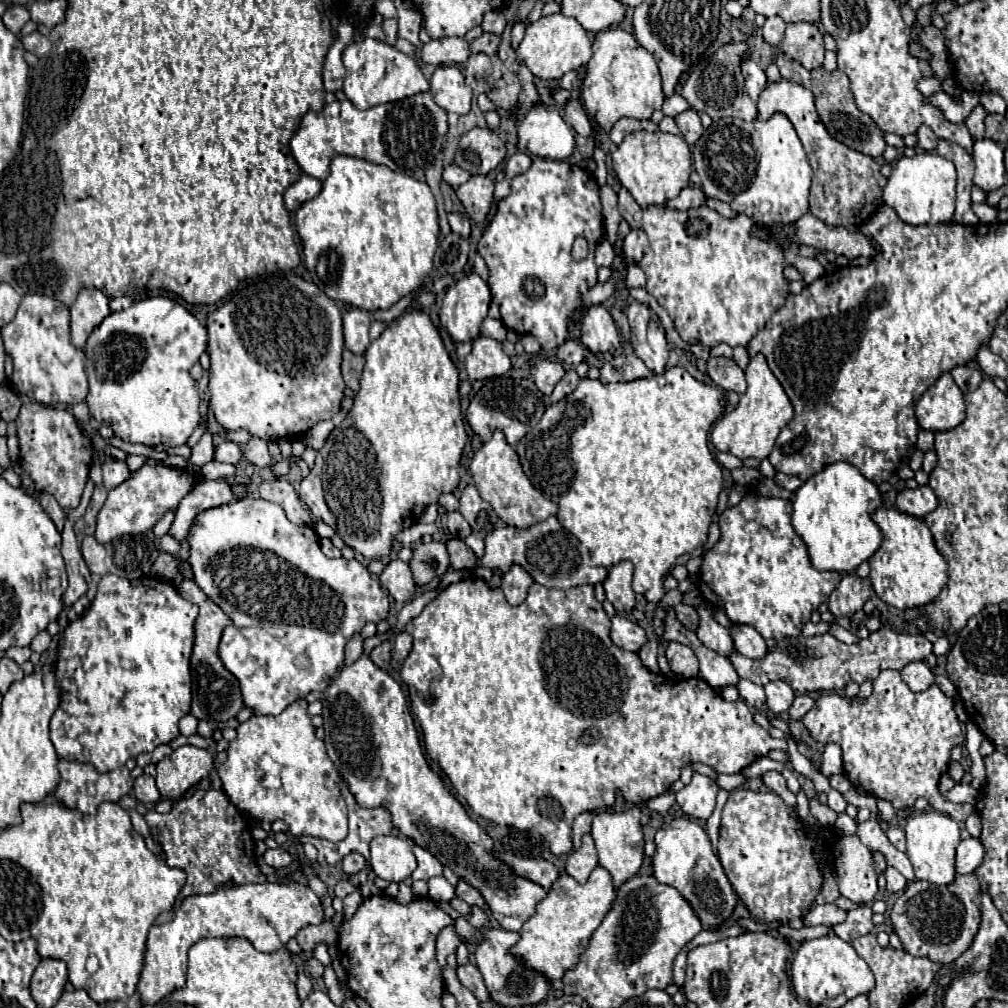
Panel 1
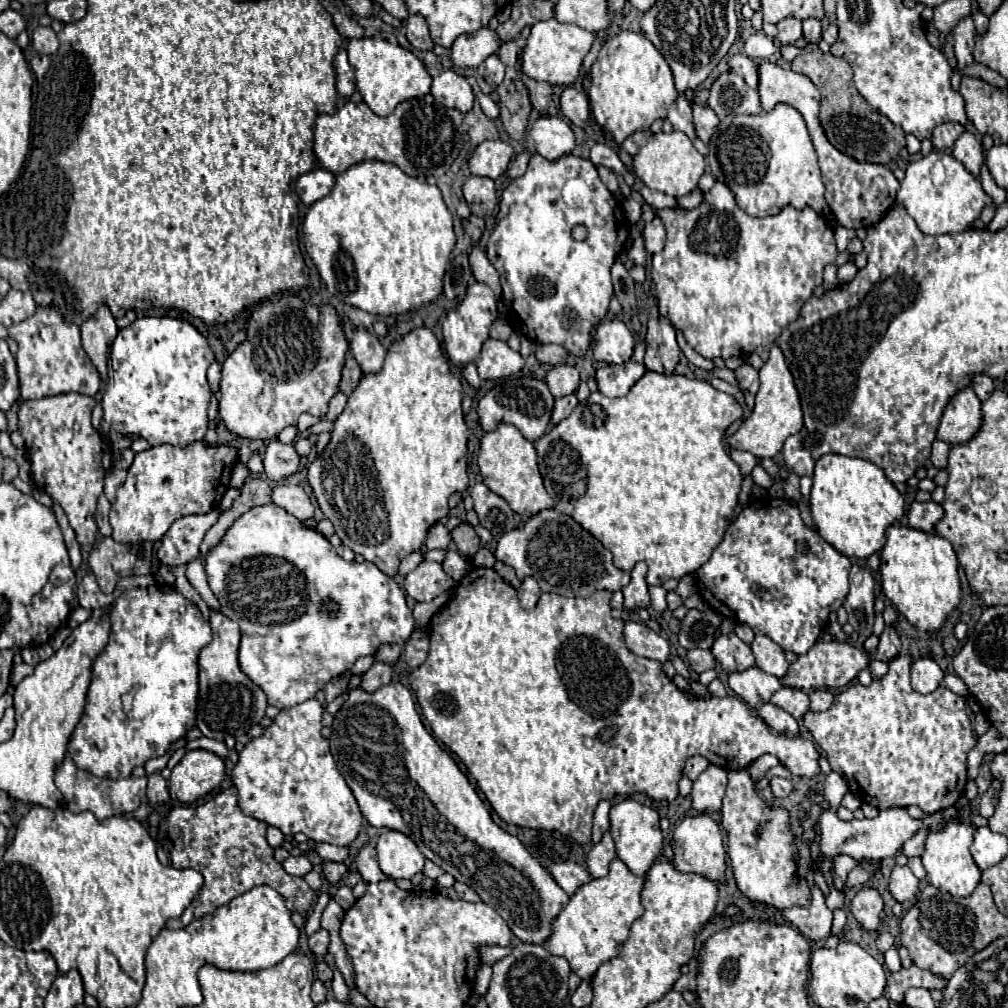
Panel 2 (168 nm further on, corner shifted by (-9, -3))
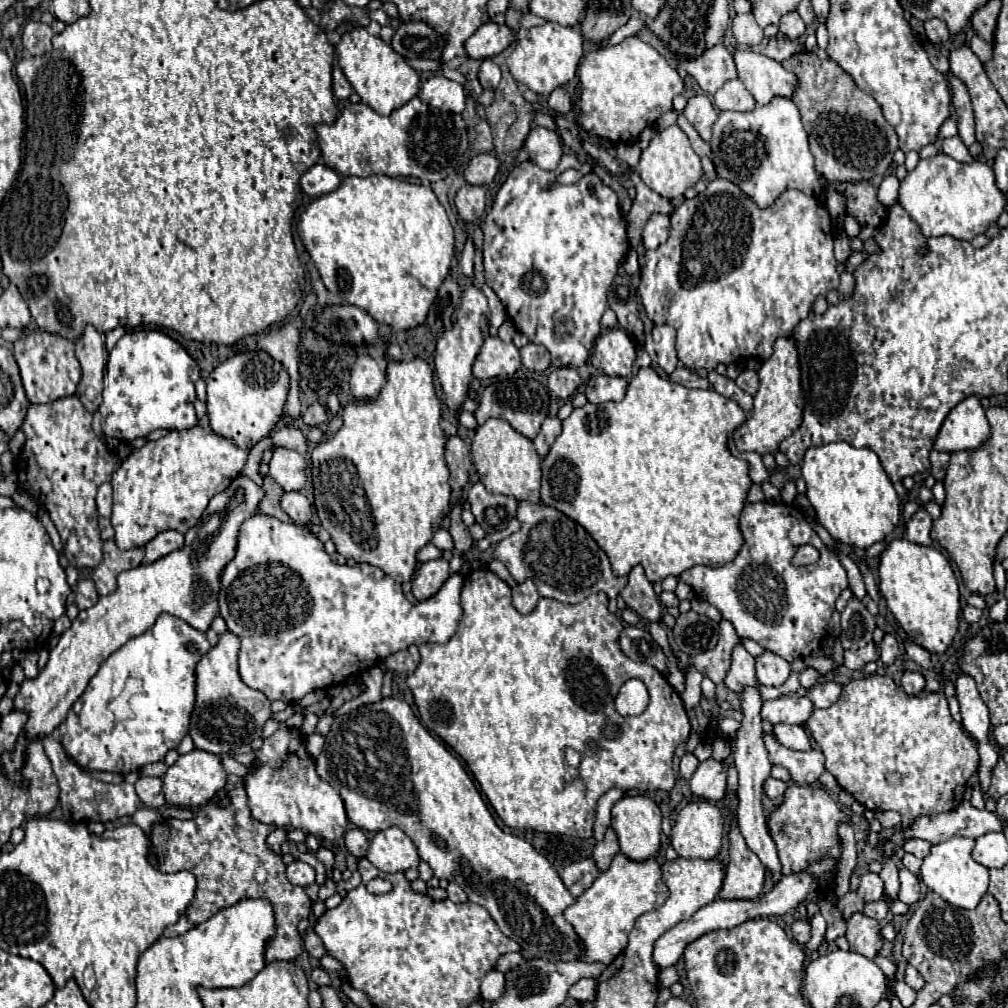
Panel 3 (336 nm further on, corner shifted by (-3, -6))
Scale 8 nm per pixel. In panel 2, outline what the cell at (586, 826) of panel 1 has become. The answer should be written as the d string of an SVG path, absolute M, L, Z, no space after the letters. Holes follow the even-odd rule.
M602 800L594 812L594 828L592 828L592 842L600 842L600 836L610 828L608 812L610 812L610 800Z

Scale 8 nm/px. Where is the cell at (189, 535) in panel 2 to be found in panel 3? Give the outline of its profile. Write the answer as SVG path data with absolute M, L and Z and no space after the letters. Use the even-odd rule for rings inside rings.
M174 529L162 531L150 543L146 543L144 563L154 563L154 561L158 561L182 547L184 547L184 535L180 531L174 531Z

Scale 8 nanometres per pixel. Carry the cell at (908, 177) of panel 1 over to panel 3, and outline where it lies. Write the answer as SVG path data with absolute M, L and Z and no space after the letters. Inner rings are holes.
M938 153L936 157L922 159L918 167L908 171L900 181L898 203L906 209L924 237L950 235L954 239L972 241L974 235L984 233L990 223L996 223L1006 207L1006 195L996 187L990 165L980 161L962 165L952 157Z

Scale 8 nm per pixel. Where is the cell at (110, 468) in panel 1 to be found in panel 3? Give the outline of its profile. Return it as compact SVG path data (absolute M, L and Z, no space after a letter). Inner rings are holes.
M102 483L98 487L96 505L98 505L98 513L102 517L110 517L110 513L112 513L112 483Z

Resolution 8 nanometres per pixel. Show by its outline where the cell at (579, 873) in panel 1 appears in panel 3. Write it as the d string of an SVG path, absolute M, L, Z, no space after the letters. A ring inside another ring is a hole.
M608 829L606 831L606 837L600 843L596 843L594 853L592 853L592 859L594 859L594 863L596 863L596 867L600 871L606 871L610 867L610 863L612 863L612 857L618 851L620 851L620 847L618 847L616 833L614 833L614 829Z

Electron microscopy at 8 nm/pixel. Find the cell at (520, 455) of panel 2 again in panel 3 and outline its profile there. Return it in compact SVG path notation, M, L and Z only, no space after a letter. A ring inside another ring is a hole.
M488 419L476 429L472 439L472 461L482 485L490 493L500 493L516 499L518 503L540 503L540 455L530 439L520 435L504 419Z

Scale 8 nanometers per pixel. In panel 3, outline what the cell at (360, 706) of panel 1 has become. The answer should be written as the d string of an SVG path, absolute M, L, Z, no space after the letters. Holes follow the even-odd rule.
M386 697L360 711L336 717L326 735L324 749L316 759L316 771L340 793L348 819L356 827L370 833L384 831L390 825L402 829L416 845L420 859L432 867L434 875L458 883L472 903L486 907L500 931L522 947L524 957L548 961L578 959L582 945L578 943L572 925L562 915L564 909L574 903L574 897L564 887L556 869L530 843L504 833L496 825L462 763L420 725L406 701Z

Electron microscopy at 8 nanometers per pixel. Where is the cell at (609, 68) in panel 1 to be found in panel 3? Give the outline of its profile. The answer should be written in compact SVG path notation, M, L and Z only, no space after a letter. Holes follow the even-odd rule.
M638 37L620 45L588 53L578 65L580 77L580 125L602 139L630 143L644 127L654 125L660 115L672 111L672 99L684 91L678 71L648 43Z

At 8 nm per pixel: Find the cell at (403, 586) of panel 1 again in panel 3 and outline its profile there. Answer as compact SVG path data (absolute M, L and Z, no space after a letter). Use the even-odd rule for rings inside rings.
M434 559L434 561L426 561L422 565L418 565L414 579L412 579L412 595L418 601L424 601L428 597L432 597L442 583L448 579L448 561L444 559Z

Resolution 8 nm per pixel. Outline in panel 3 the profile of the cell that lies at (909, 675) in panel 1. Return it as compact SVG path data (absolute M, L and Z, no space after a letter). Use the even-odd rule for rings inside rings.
M906 671L906 673L902 675L900 685L902 685L902 689L906 691L906 695L918 695L918 693L924 691L926 681L924 681L924 675L922 675L920 671Z

